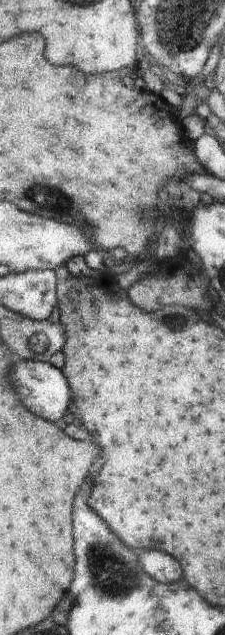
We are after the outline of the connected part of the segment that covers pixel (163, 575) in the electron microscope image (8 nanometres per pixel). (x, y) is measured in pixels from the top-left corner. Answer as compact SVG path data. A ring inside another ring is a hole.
M143 550L139 554L139 562L141 562L141 570L144 570L145 574L149 574L157 582L171 584L171 582L177 582L184 578L181 564L165 552Z

